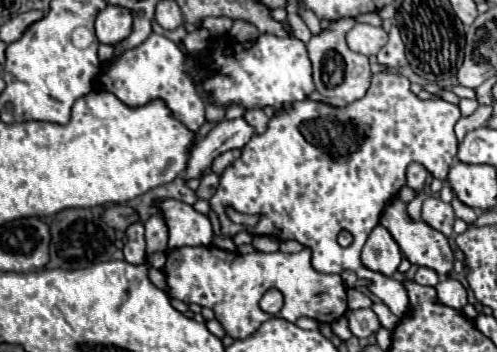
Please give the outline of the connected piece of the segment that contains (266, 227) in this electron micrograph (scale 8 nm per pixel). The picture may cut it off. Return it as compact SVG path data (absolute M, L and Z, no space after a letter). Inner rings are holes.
M378 72L374 74L374 78L376 76L382 76L382 80L372 80L364 98L342 108L308 98L300 104L294 104L288 112L274 114L268 130L264 134L252 136L252 140L242 148L242 156L224 170L216 194L210 198L210 206L220 216L222 232L226 236L248 230L254 236L266 234L282 242L298 240L312 250L311 263L314 269L320 272L354 270L358 278L370 282L368 290L378 296L392 310L392 314L402 318L410 312L406 286L394 278L366 270L360 264L360 250L374 226L380 222L384 206L394 196L398 196L400 188L406 186L406 168L412 162L420 162L434 178L442 182L448 180L450 166L456 162L458 140L454 134L454 126L460 120L460 110L446 100L420 100L410 90L410 80L402 74ZM228 206L242 214L258 214L258 224L254 228L246 228L230 222L226 214ZM342 230L348 230L354 238L352 246L348 248L342 248L336 240Z

